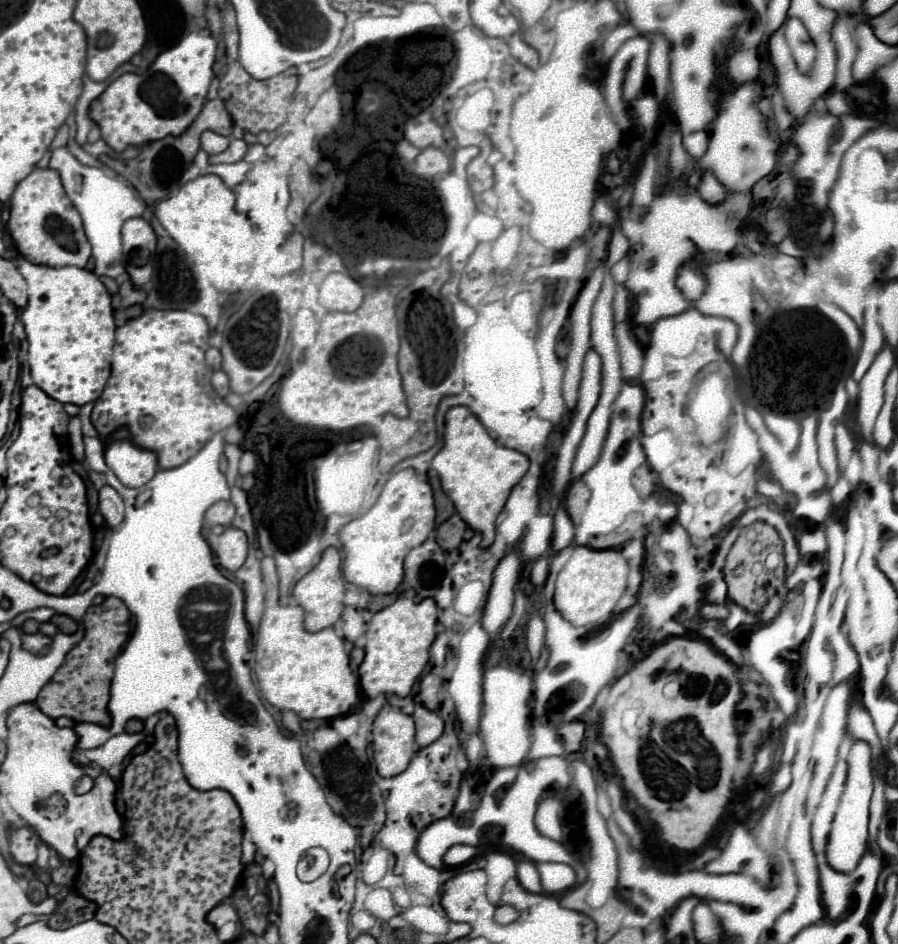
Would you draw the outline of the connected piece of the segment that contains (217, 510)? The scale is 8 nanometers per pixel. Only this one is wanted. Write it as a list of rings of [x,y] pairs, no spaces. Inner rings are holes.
[[[219,501],[219,503],[215,503],[213,507],[209,507],[209,511],[205,515],[207,523],[211,523],[211,525],[223,525],[223,527],[227,527],[233,517],[235,517],[235,507],[233,507],[231,501]]]

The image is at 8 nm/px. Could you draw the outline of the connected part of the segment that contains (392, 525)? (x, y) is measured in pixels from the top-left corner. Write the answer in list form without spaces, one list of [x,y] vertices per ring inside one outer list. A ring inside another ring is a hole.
[[[403,469],[389,477],[377,503],[359,519],[349,521],[339,539],[343,543],[343,575],[349,583],[373,593],[393,593],[403,579],[405,555],[421,545],[435,529],[435,503],[433,489],[423,481],[415,469]]]

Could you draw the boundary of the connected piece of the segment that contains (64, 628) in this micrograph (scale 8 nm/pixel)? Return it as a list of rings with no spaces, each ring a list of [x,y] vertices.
[[[53,615],[51,623],[55,623],[61,633],[75,633],[77,631],[77,623],[67,615]]]

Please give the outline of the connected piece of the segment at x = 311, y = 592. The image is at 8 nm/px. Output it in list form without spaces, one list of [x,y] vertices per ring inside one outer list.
[[[329,547],[323,553],[321,561],[293,587],[293,597],[305,611],[307,631],[321,631],[325,627],[335,625],[343,613],[343,595],[345,595],[345,585],[341,577],[341,555],[335,547]]]

